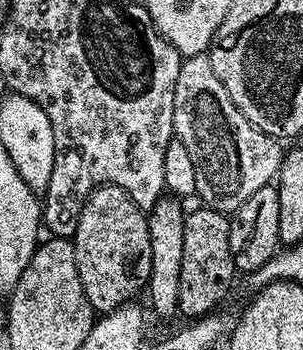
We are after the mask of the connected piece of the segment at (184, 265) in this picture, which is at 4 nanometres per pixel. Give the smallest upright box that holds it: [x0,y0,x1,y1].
[179,205,237,316]

